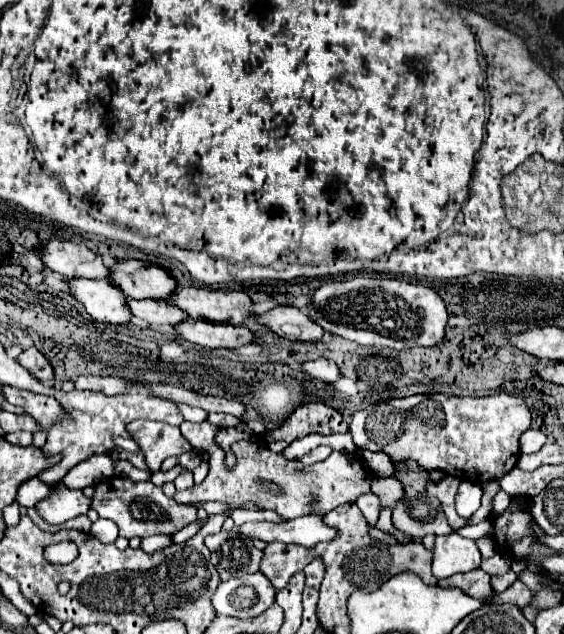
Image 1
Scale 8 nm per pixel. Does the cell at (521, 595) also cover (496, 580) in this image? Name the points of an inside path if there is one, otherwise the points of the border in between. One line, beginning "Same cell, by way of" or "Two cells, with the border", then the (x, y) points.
Two cells, with the border (495, 594), (499, 594), (503, 591), (506, 591), (506, 588), (509, 588), (516, 580), (518, 580)

